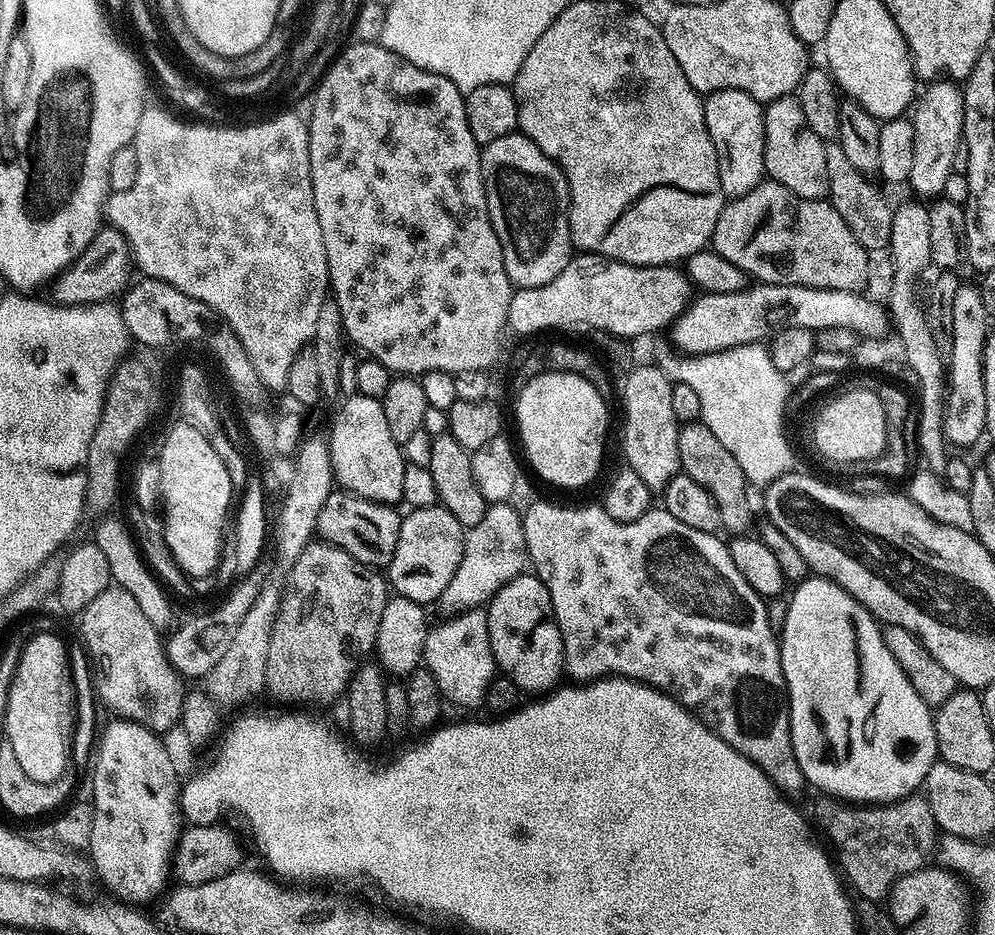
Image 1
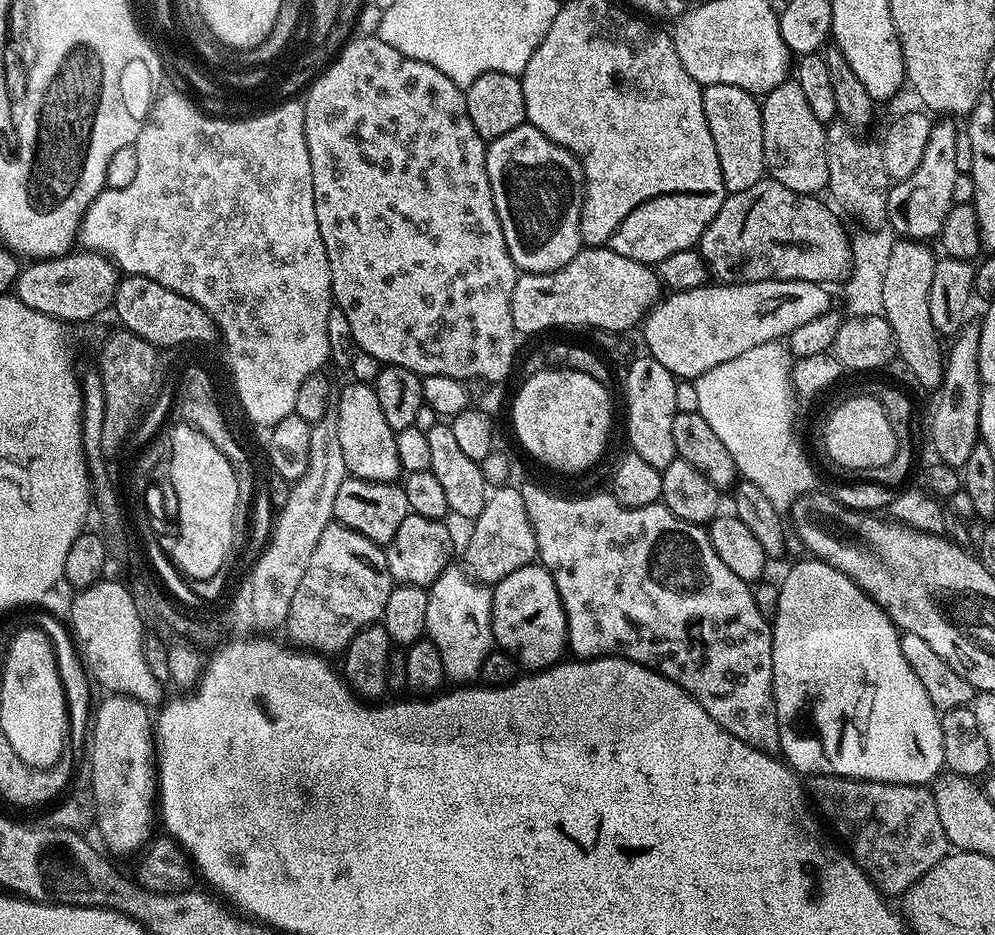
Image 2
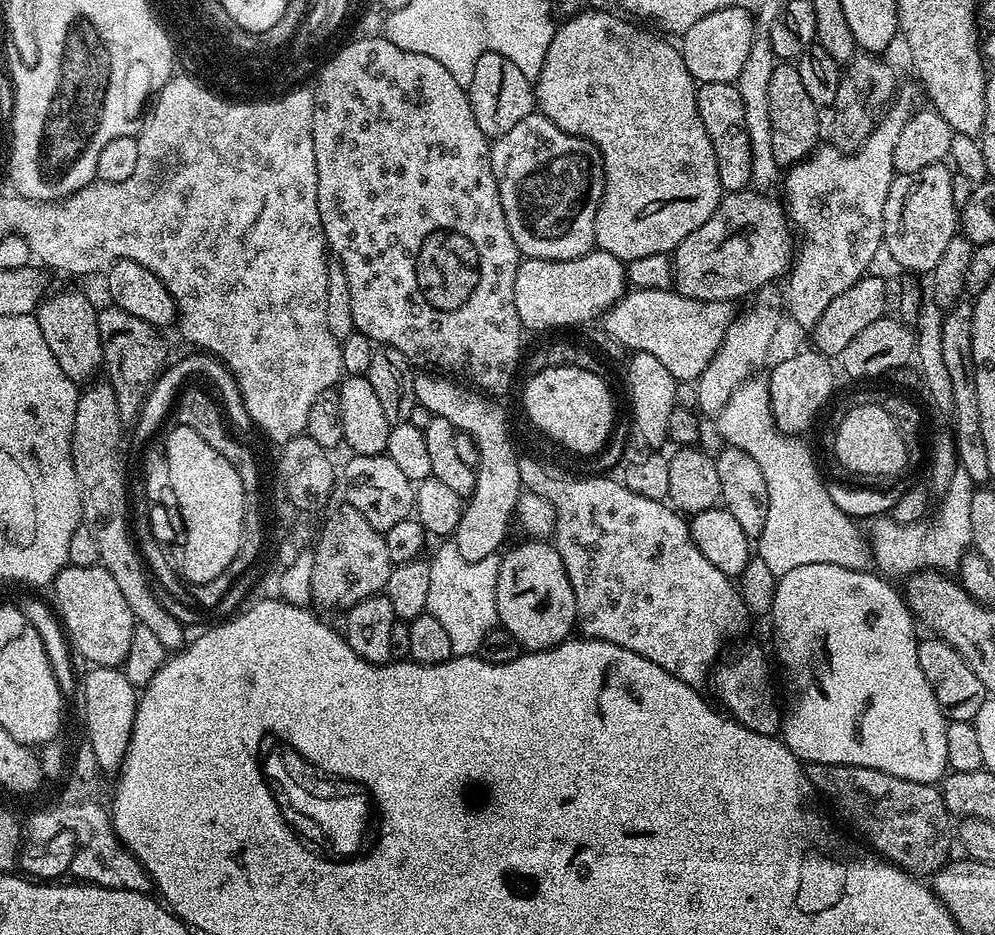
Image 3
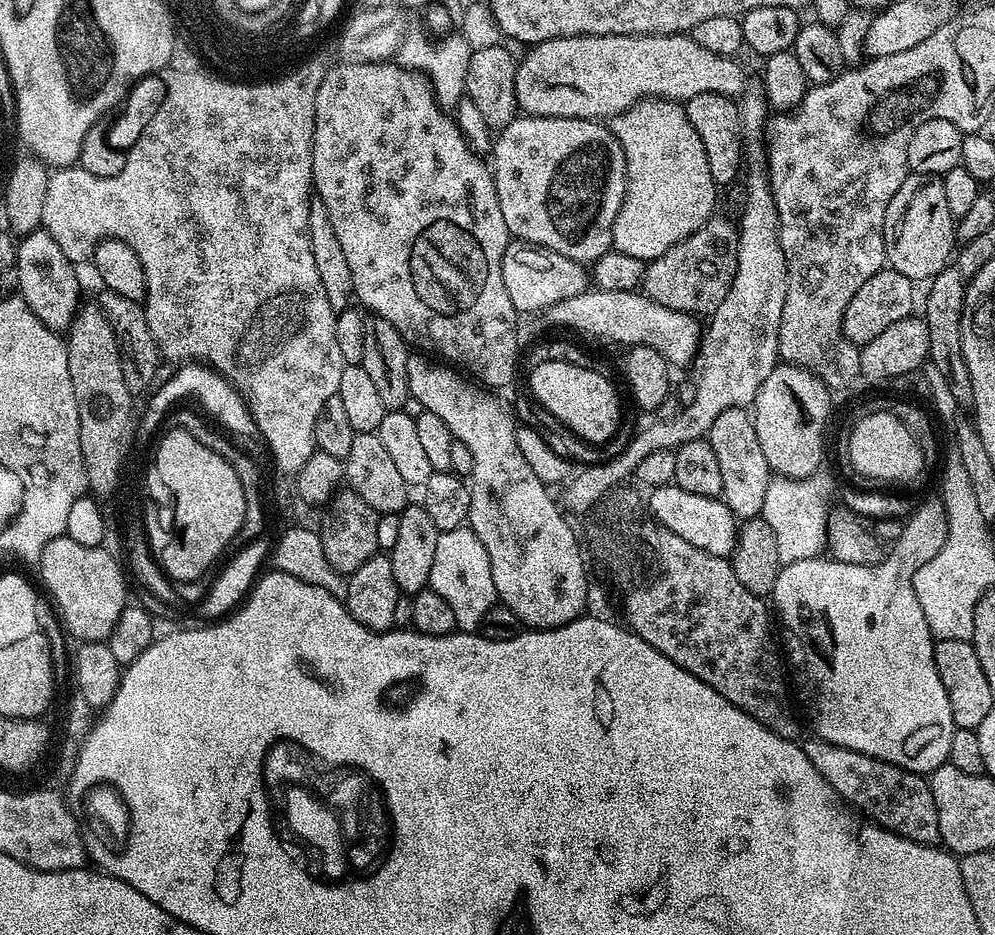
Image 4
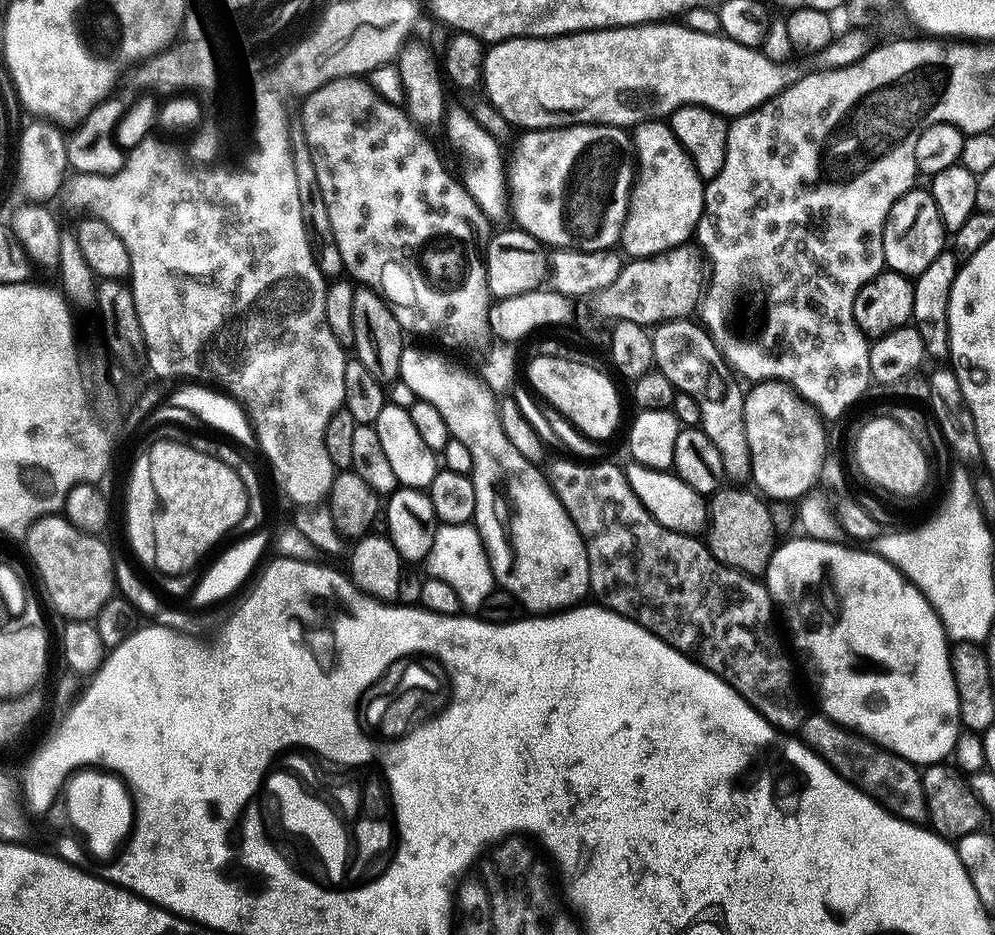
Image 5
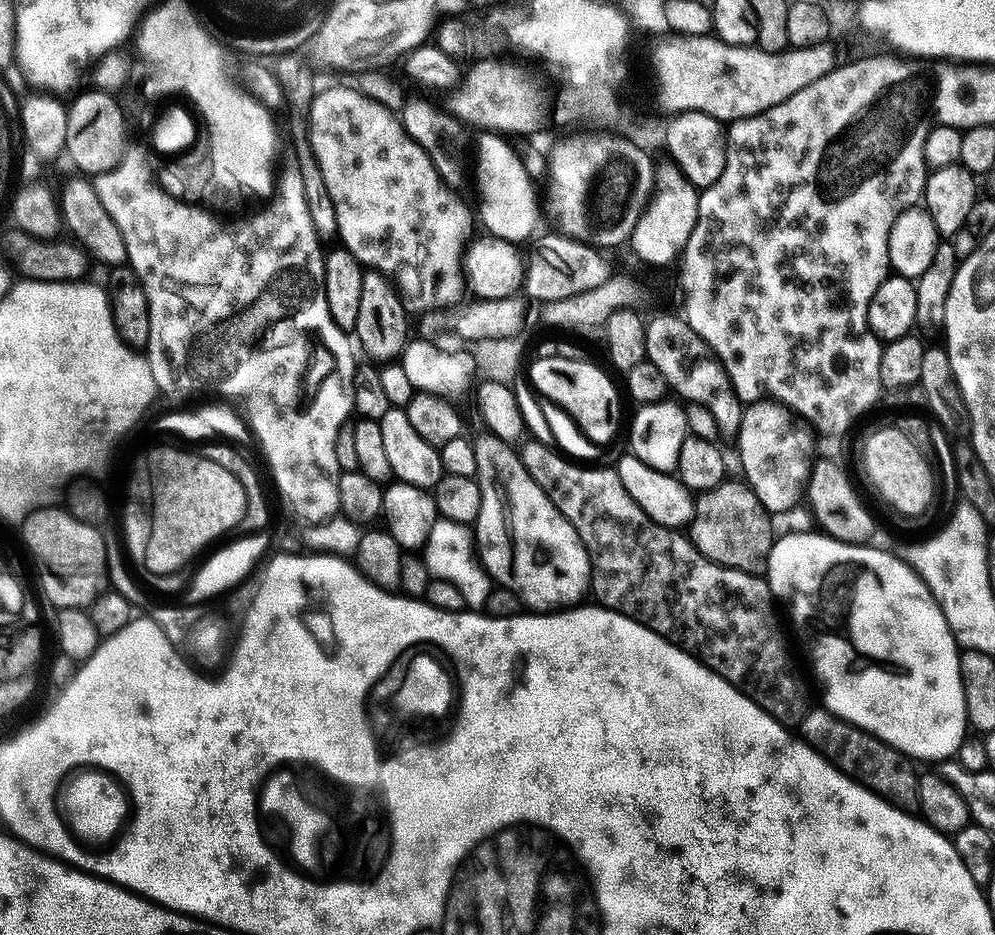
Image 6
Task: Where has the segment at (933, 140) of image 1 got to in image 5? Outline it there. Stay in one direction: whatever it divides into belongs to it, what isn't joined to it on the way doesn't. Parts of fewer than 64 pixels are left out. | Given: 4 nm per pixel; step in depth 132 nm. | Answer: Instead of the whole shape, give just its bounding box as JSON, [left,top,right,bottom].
[884,186,946,278]

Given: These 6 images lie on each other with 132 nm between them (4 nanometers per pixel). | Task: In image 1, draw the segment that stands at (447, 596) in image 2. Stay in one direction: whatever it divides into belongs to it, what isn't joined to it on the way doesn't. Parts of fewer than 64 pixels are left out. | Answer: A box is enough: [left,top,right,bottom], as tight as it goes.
[423,607,497,708]

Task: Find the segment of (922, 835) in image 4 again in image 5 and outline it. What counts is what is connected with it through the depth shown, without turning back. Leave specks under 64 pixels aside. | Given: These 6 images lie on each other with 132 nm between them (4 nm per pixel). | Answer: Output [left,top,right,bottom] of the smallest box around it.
[798,714,928,825]

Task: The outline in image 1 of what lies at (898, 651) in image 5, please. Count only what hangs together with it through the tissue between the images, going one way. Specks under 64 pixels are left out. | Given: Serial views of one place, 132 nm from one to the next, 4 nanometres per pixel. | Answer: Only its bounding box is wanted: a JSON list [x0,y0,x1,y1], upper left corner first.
[778,575,938,806]

